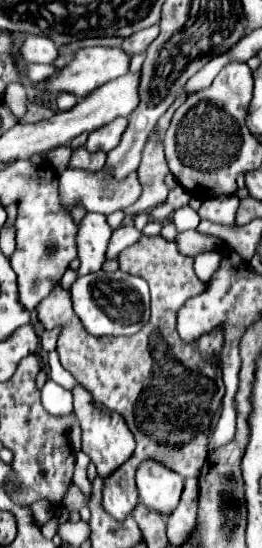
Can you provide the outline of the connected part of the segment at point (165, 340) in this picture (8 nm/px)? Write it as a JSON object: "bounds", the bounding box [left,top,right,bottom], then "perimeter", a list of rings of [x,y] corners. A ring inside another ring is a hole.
{"bounds":[37,236,225,520],"perimeter":[[[143,236],[137,244],[125,248],[117,256],[117,260],[119,260],[121,270],[145,278],[151,288],[151,320],[141,332],[137,332],[137,336],[131,338],[131,336],[93,336],[93,334],[89,334],[81,326],[81,320],[77,318],[77,314],[73,312],[69,290],[65,290],[61,284],[55,284],[53,292],[45,300],[41,300],[41,304],[37,306],[37,314],[39,314],[39,320],[45,326],[45,330],[51,330],[55,326],[63,328],[59,342],[57,342],[57,352],[59,352],[63,368],[69,370],[75,376],[75,380],[93,394],[95,402],[103,404],[105,408],[109,408],[113,412],[119,412],[123,418],[129,418],[129,428],[133,430],[133,434],[139,434],[139,444],[137,444],[133,456],[125,464],[121,464],[117,468],[117,472],[109,474],[103,484],[105,512],[111,514],[115,520],[123,520],[137,504],[135,470],[141,460],[149,458],[149,454],[145,454],[147,448],[163,448],[163,464],[167,468],[173,468],[183,478],[199,476],[199,472],[209,456],[209,450],[207,450],[209,428],[211,428],[211,420],[213,420],[215,412],[219,410],[221,400],[225,396],[225,384],[223,384],[221,368],[217,362],[219,352],[223,348],[223,332],[213,330],[193,342],[181,340],[181,336],[177,332],[179,308],[185,304],[185,300],[207,290],[207,284],[201,282],[193,270],[193,258],[181,254],[177,244],[167,242],[163,236]],[[153,428],[171,428],[171,436],[169,436],[169,432],[167,434],[163,432],[163,436],[161,436],[161,432],[157,432]]]}

